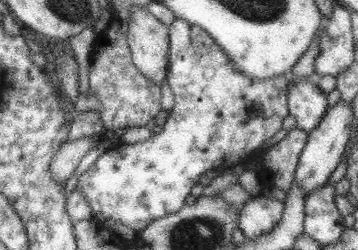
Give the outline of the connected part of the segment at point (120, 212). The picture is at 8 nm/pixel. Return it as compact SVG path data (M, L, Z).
M174 16L173 22L169 24L168 40L169 57L165 80L168 82L168 85L172 90L174 104L168 111L167 120L165 120L165 123L162 125L163 129L159 133L152 133L149 138L138 143L127 144L118 142L111 149L105 150L101 155L99 155L93 164L89 165L87 170L82 172L75 181L70 183L71 187L81 189L81 192L85 195L85 200L89 203L93 214L99 212L99 214L102 214L105 219L120 222L137 232L142 228L145 228L145 226L147 226L152 220L177 212L185 204L185 196L190 192L191 187L197 183L199 176L201 176L201 174L206 170L217 170L217 168L223 168L223 170L225 170L225 168L231 168L231 166L235 166L235 164L248 164L249 159L255 150L258 148L264 148L268 144L269 139L281 130L283 119L289 115L286 104L287 80L285 75L277 75L275 77L261 80L248 77L246 74L243 74L241 71L236 69L234 62L227 58L227 54L225 54L225 52L223 52L215 42L213 42L213 38L211 38L205 30L201 30L201 28L195 26L195 24L191 25L189 22L183 22L183 20L179 20L177 16Z

